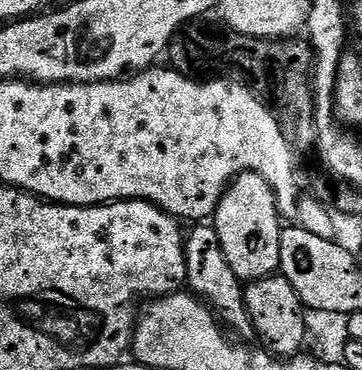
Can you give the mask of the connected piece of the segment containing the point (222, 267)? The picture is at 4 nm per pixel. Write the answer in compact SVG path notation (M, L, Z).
M197 226L193 233L188 233L185 241L185 261L187 262L187 284L190 289L212 311L226 329L238 328L249 332L251 325L245 309L245 294L242 281L238 280L235 270L227 262L221 249L217 232L212 226Z

